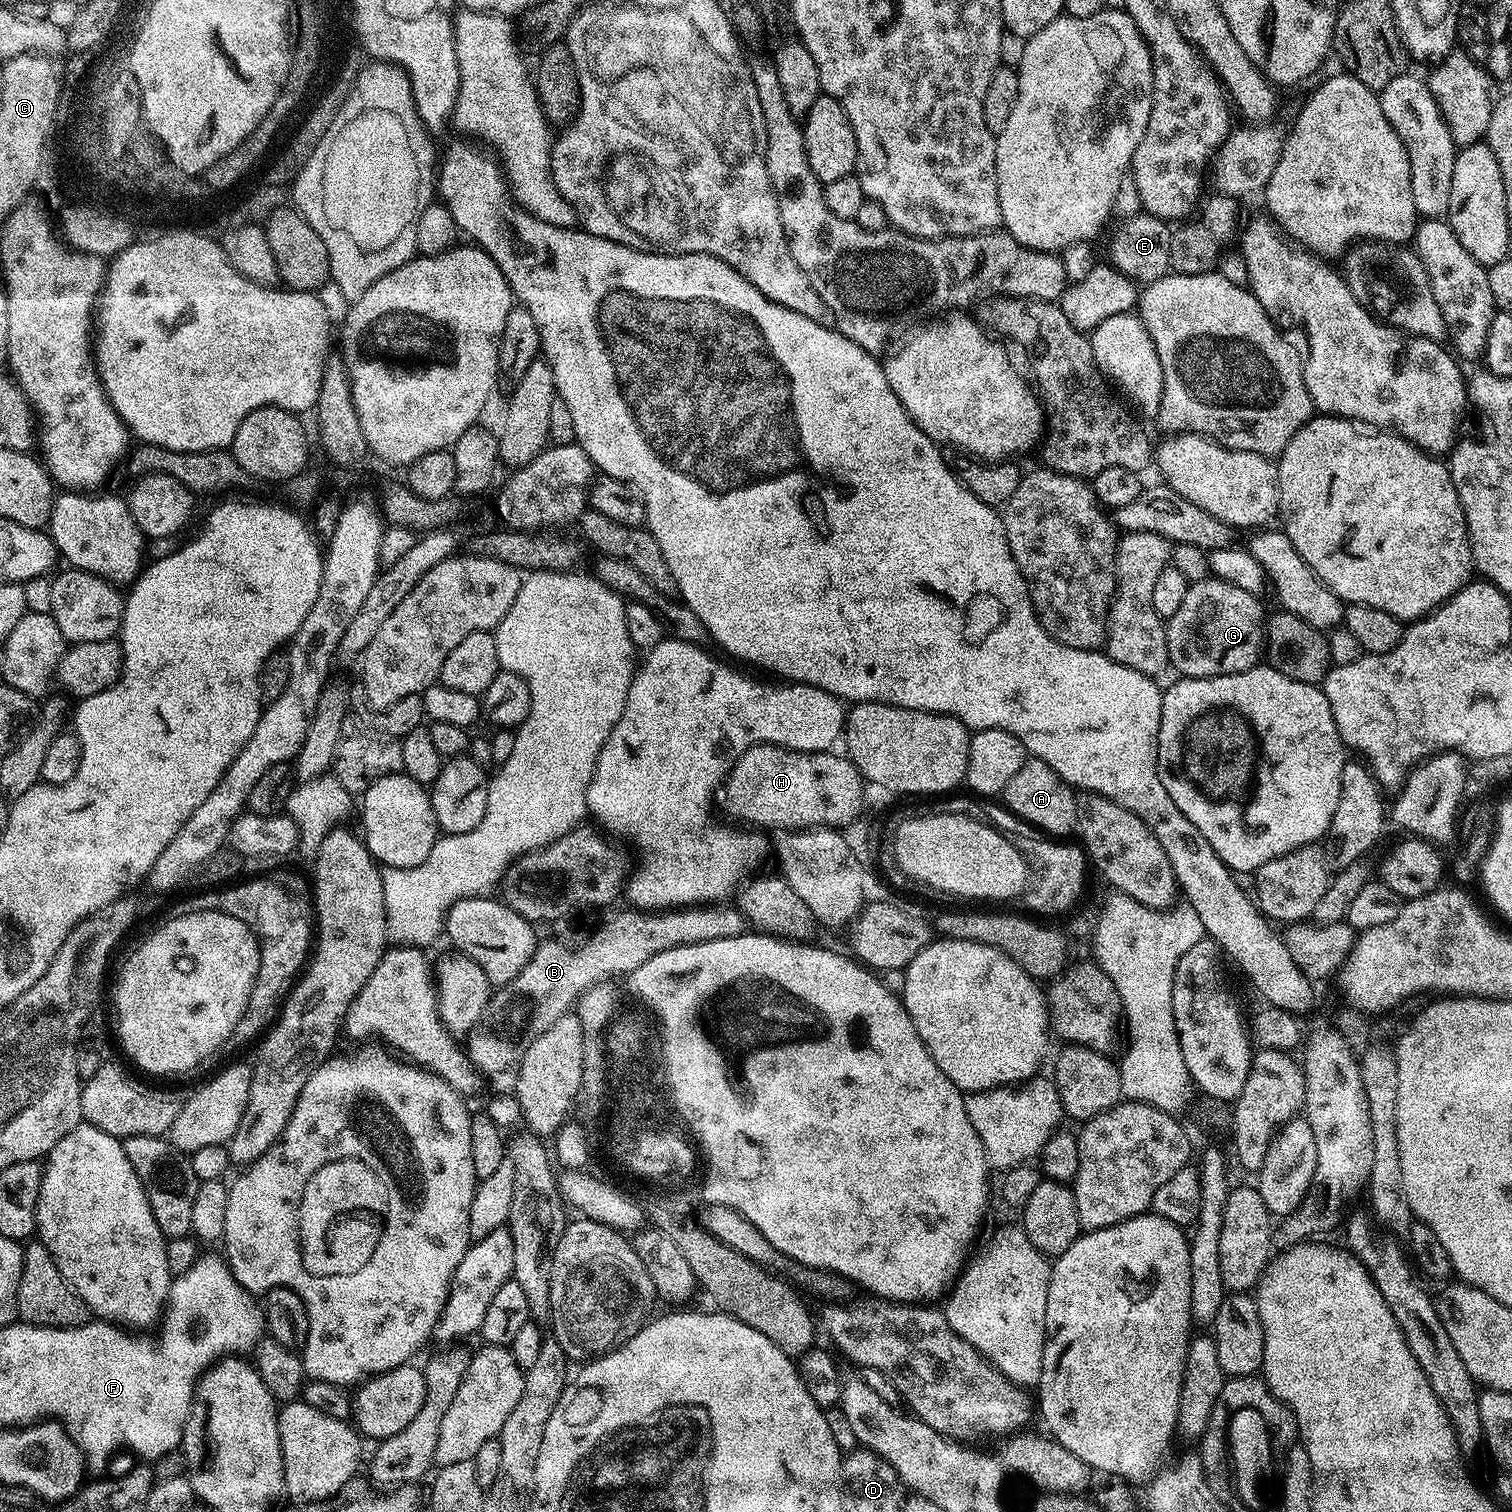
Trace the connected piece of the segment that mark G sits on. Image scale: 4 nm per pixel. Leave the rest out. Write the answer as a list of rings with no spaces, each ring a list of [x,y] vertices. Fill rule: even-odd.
[[[1209,578],[1189,583],[1182,606],[1178,606],[1178,611],[1166,621],[1169,665],[1173,669],[1176,667],[1184,678],[1229,676],[1257,667],[1262,660],[1266,611],[1256,600],[1259,600],[1257,593],[1238,590],[1238,586],[1225,580]]]

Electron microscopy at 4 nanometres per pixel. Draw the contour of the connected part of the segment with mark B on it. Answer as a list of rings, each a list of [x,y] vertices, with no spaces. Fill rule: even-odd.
[[[688,906],[667,910],[631,910],[612,916],[601,928],[596,928],[581,944],[563,944],[560,940],[537,943],[526,966],[508,984],[501,984],[489,995],[482,1018],[466,1037],[466,1053],[476,1066],[497,1064],[515,1069],[530,1050],[530,1042],[558,1018],[571,1013],[585,992],[597,985],[607,985],[615,976],[631,976],[642,962],[650,962],[654,954],[676,948],[676,914],[688,914]]]

